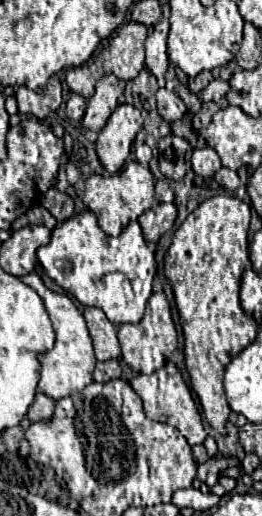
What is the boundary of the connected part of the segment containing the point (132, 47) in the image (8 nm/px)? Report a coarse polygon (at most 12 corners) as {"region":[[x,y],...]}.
{"region":[[127,22],[99,56],[67,70],[71,92],[91,98],[107,74],[125,82],[145,66],[147,28]]}

